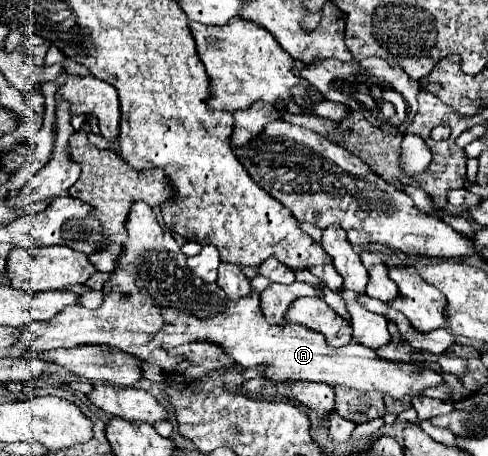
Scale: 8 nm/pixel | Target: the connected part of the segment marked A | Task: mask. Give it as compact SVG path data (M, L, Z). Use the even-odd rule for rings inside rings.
M142 200L132 204L124 226L128 230L128 240L122 244L116 268L102 288L102 306L98 310L88 310L74 304L66 306L66 310L48 322L28 324L20 338L24 352L46 352L78 344L110 344L142 362L168 370L178 364L178 358L166 354L168 346L208 340L218 342L218 346L244 368L266 364L264 376L274 382L306 380L326 382L330 386L340 384L356 390L378 390L390 394L394 400L420 396L424 388L444 382L434 370L382 360L374 356L372 348L358 342L334 348L326 344L322 334L314 334L304 326L270 326L258 308L258 295L270 282L256 276L250 280L252 292L246 298L226 298L222 288L202 282L188 270L186 256L172 238L172 232L158 224L152 208ZM164 316L170 316L170 322L166 322Z

